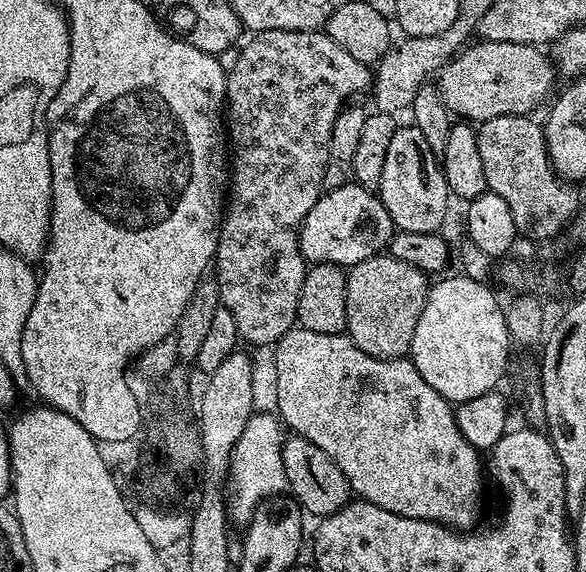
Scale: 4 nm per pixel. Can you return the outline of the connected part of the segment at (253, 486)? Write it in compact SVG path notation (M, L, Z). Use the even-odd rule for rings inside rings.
M255 412L230 456L228 513L233 520L235 517L239 523L249 521L254 508L263 499L287 492L284 462L281 459L283 442L284 431L279 418L273 412Z

